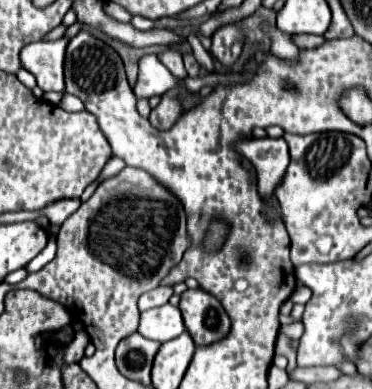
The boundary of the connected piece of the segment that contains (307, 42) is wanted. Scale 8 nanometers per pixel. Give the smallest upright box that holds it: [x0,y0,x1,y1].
[293,34,325,48]

